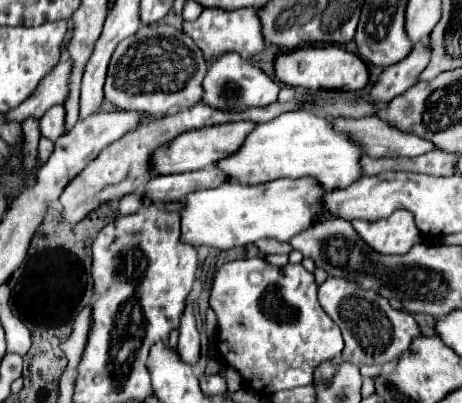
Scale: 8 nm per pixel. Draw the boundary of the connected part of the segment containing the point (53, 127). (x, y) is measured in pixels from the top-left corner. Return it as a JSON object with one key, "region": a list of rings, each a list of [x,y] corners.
{"region":[[[61,105],[51,107],[41,119],[39,119],[41,135],[49,141],[57,141],[65,131],[65,109]]]}

